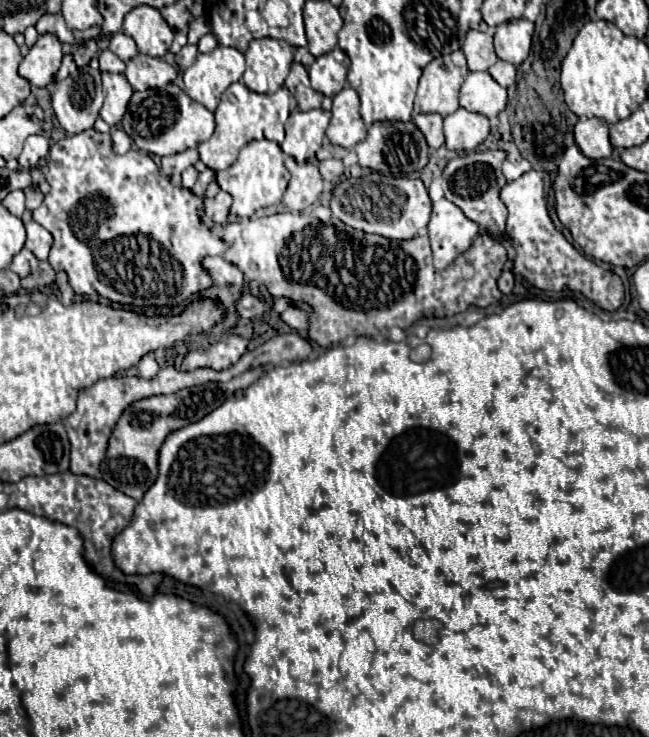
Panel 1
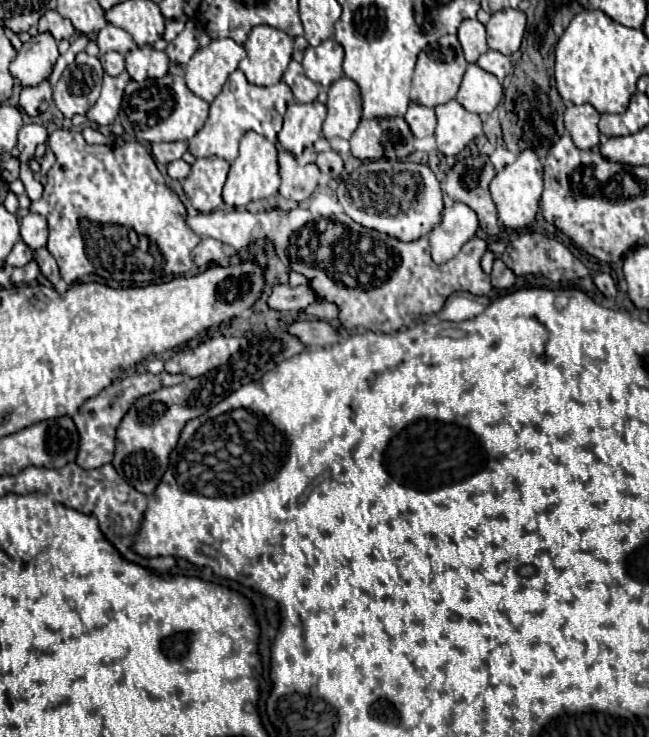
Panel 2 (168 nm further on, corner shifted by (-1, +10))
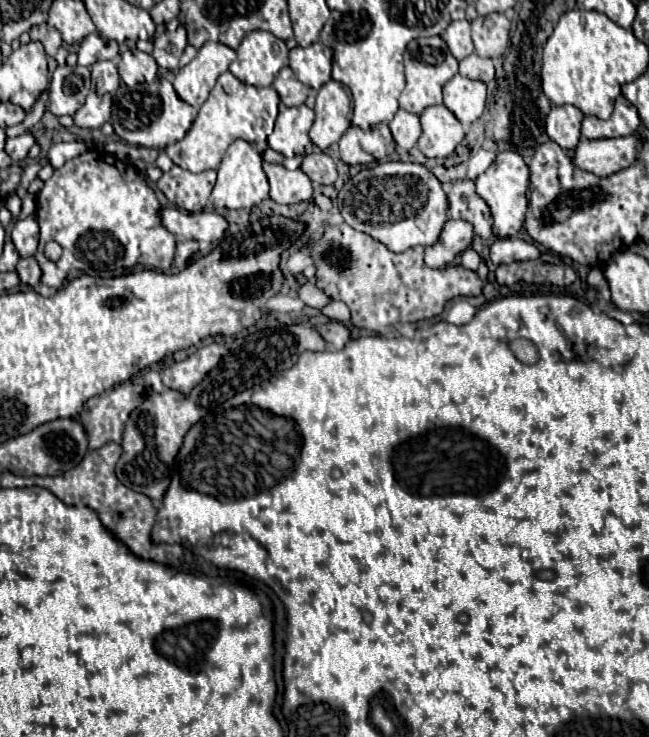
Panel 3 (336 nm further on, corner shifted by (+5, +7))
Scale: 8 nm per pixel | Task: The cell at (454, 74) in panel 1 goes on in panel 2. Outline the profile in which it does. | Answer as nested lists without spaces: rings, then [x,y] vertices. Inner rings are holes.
[[[444,36],[440,38],[436,44],[426,46],[420,56],[418,56],[418,64],[414,70],[414,78],[412,78],[412,102],[422,104],[422,106],[430,106],[436,108],[440,104],[446,104],[450,100],[456,98],[462,76],[466,72],[466,58],[462,54],[462,46],[458,42],[456,36]]]

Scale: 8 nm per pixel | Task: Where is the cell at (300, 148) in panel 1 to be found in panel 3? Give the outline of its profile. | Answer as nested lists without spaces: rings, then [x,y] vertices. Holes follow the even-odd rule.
[[[280,105],[274,131],[268,137],[268,145],[284,157],[304,155],[306,145],[310,143],[308,131],[312,127],[312,121],[314,121],[314,111],[308,109],[306,105],[298,107]]]

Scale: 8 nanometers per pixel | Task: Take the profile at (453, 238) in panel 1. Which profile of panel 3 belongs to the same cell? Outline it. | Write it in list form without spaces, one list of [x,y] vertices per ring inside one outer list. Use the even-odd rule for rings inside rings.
[[[448,219],[440,241],[432,247],[426,249],[424,261],[428,267],[434,269],[442,269],[448,267],[456,261],[456,257],[472,243],[472,225],[468,225],[468,221],[452,221]]]

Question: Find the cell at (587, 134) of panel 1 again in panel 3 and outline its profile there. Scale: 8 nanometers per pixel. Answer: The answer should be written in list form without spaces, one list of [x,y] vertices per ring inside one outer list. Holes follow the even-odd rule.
[[[572,105],[552,107],[546,117],[546,133],[564,151],[572,151],[576,147],[576,141],[580,141],[580,121],[582,119],[584,115]]]

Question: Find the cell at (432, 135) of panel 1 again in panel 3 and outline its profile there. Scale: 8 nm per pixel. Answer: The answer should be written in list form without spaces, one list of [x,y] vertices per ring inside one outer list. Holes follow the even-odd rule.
[[[398,109],[394,119],[390,121],[390,131],[400,149],[412,149],[420,137],[420,119],[414,113]]]

